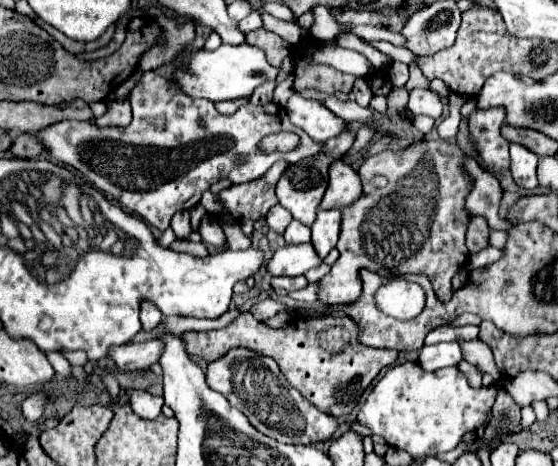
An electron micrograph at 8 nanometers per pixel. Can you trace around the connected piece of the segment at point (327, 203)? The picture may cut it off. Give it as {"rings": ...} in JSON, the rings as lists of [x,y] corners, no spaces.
{"rings":[[[335,161],[329,167],[329,187],[325,191],[325,197],[321,201],[321,209],[345,209],[351,203],[355,203],[361,195],[361,181],[357,171],[345,163],[345,161]]]}

